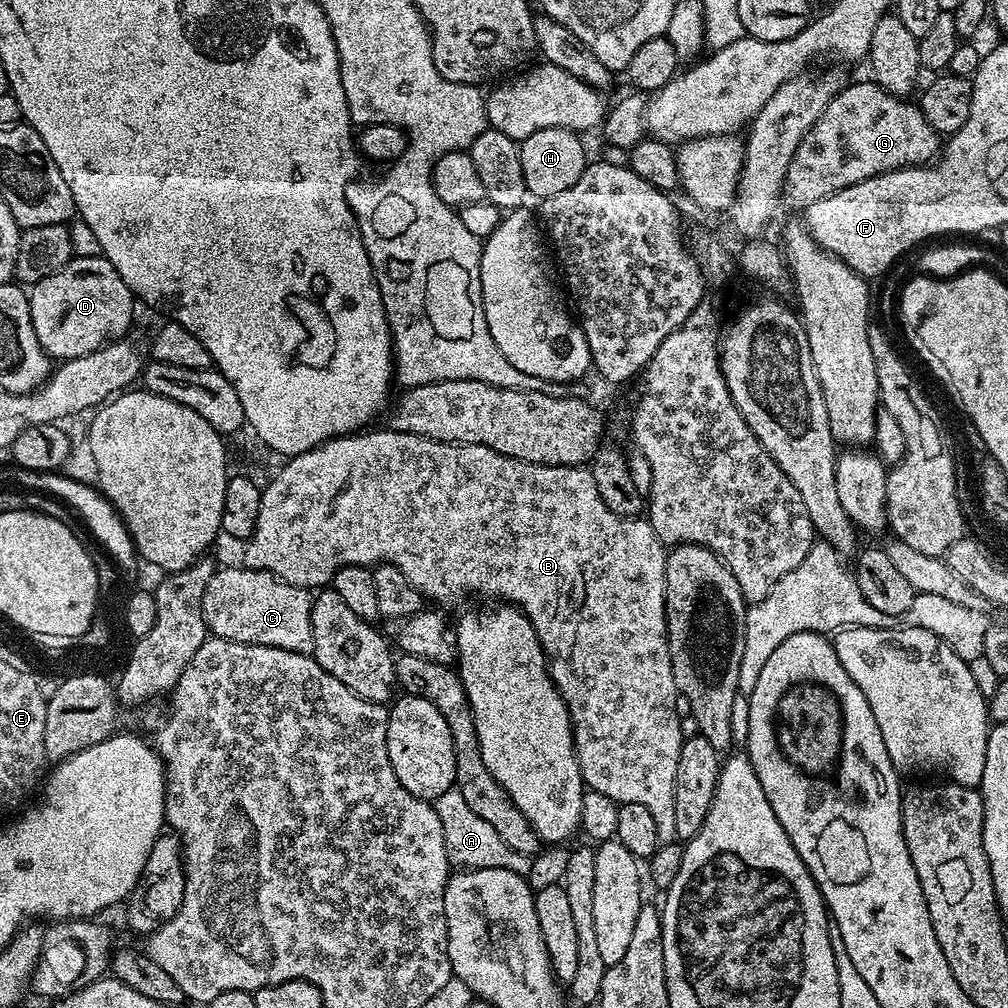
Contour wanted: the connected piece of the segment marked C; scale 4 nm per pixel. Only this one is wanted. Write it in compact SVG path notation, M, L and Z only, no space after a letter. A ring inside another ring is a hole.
M243 566L221 567L210 578L210 586L206 586L202 614L213 636L243 644L311 653L312 602L309 589L290 586L269 572Z

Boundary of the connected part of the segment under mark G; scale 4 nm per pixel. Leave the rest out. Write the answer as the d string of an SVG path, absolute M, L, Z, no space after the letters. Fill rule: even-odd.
M868 80L852 84L849 88L848 85L841 87L818 122L802 138L784 179L782 196L786 204L788 200L790 207L807 210L814 202L830 194L838 194L838 190L846 190L846 186L854 186L866 178L874 178L896 168L919 168L937 159L942 148L941 133L936 132L930 122L926 122L919 106L890 94L882 85Z

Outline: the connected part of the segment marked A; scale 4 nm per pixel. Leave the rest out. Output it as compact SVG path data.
M454 786L444 791L437 800L433 801L432 805L438 814L439 822L442 823L449 865L460 870L473 868L523 869L523 864L526 864L525 856L510 850L510 846L506 846L506 842L498 838L498 832L490 826L490 822L479 818L478 814L475 814L474 810L467 805L461 792Z

